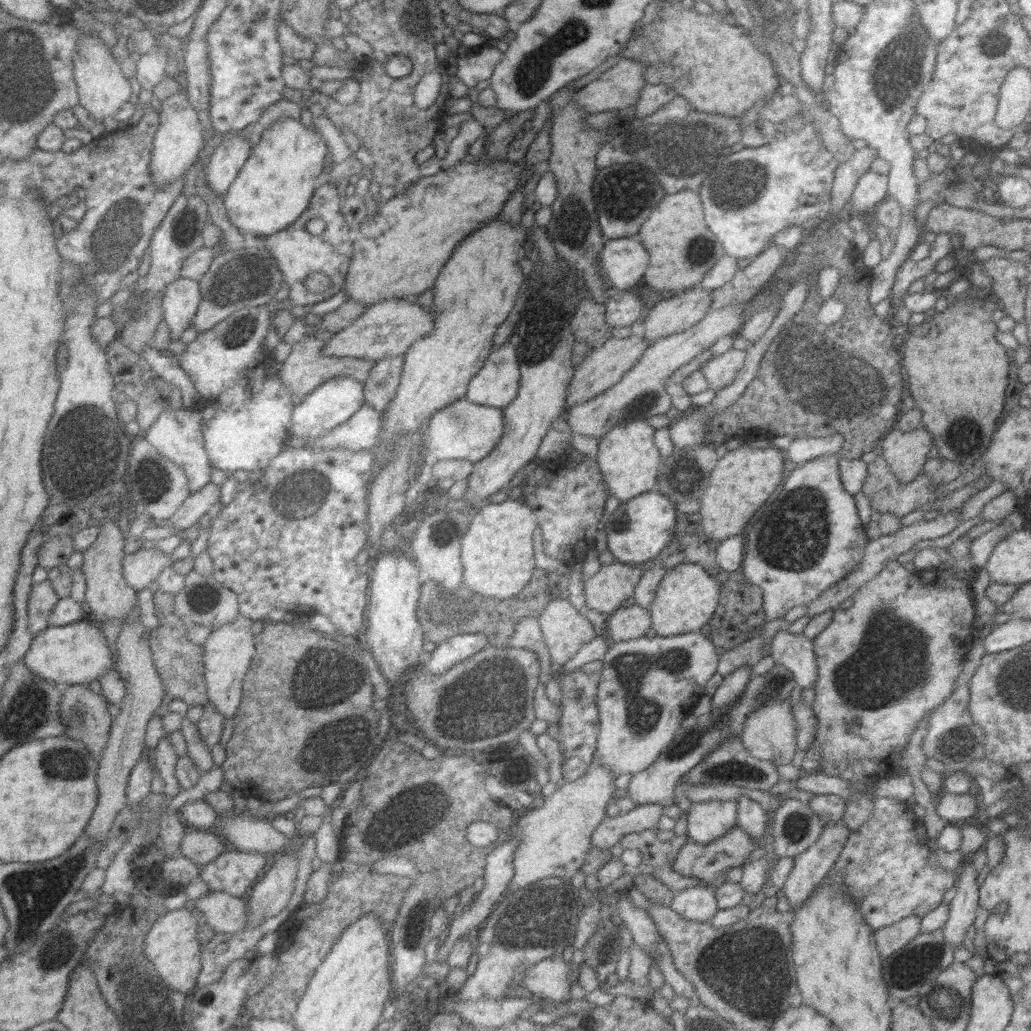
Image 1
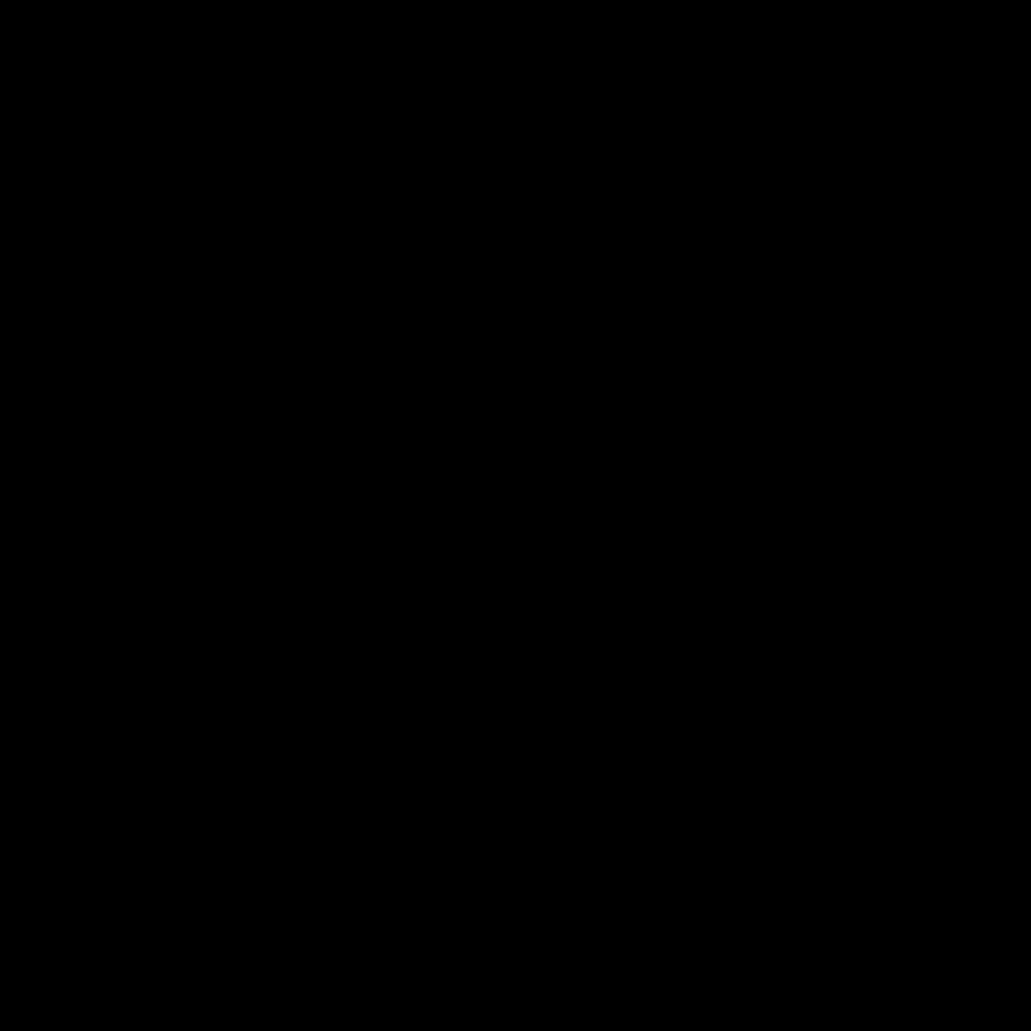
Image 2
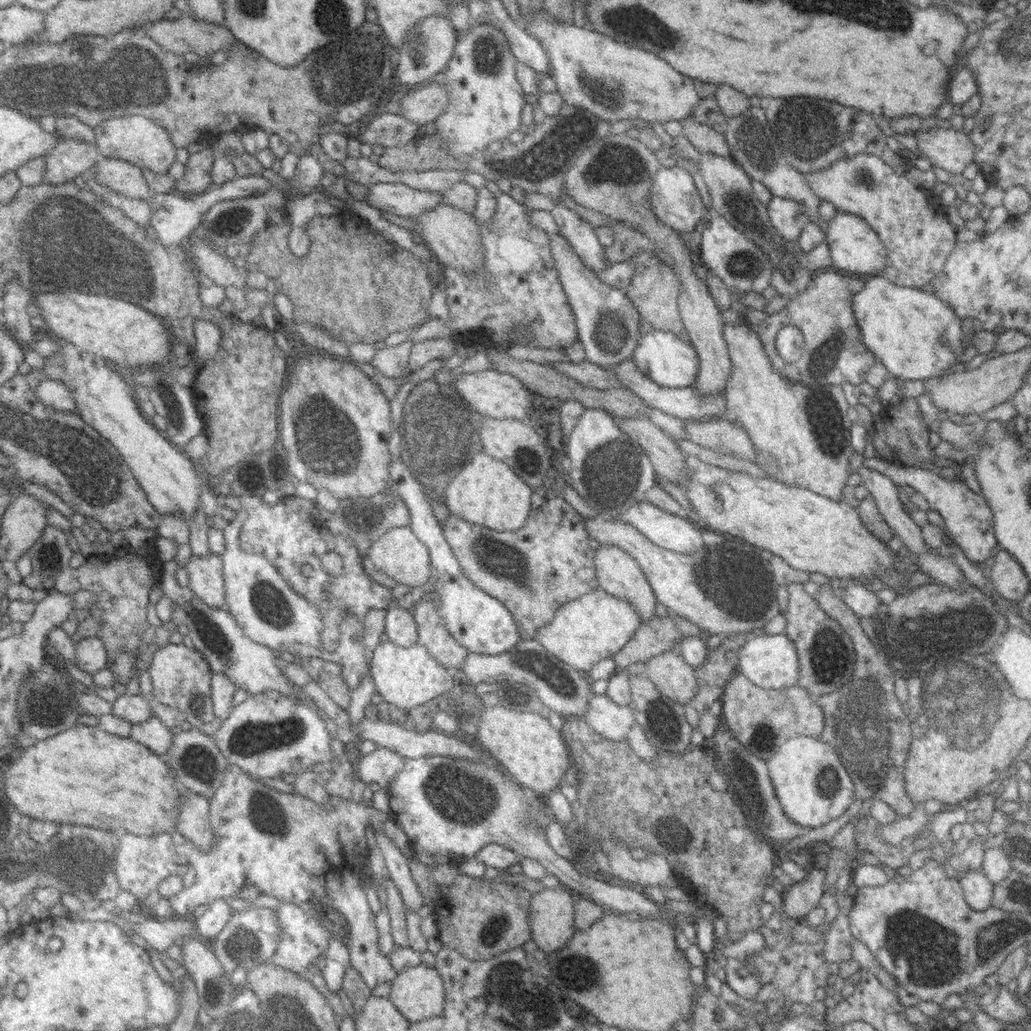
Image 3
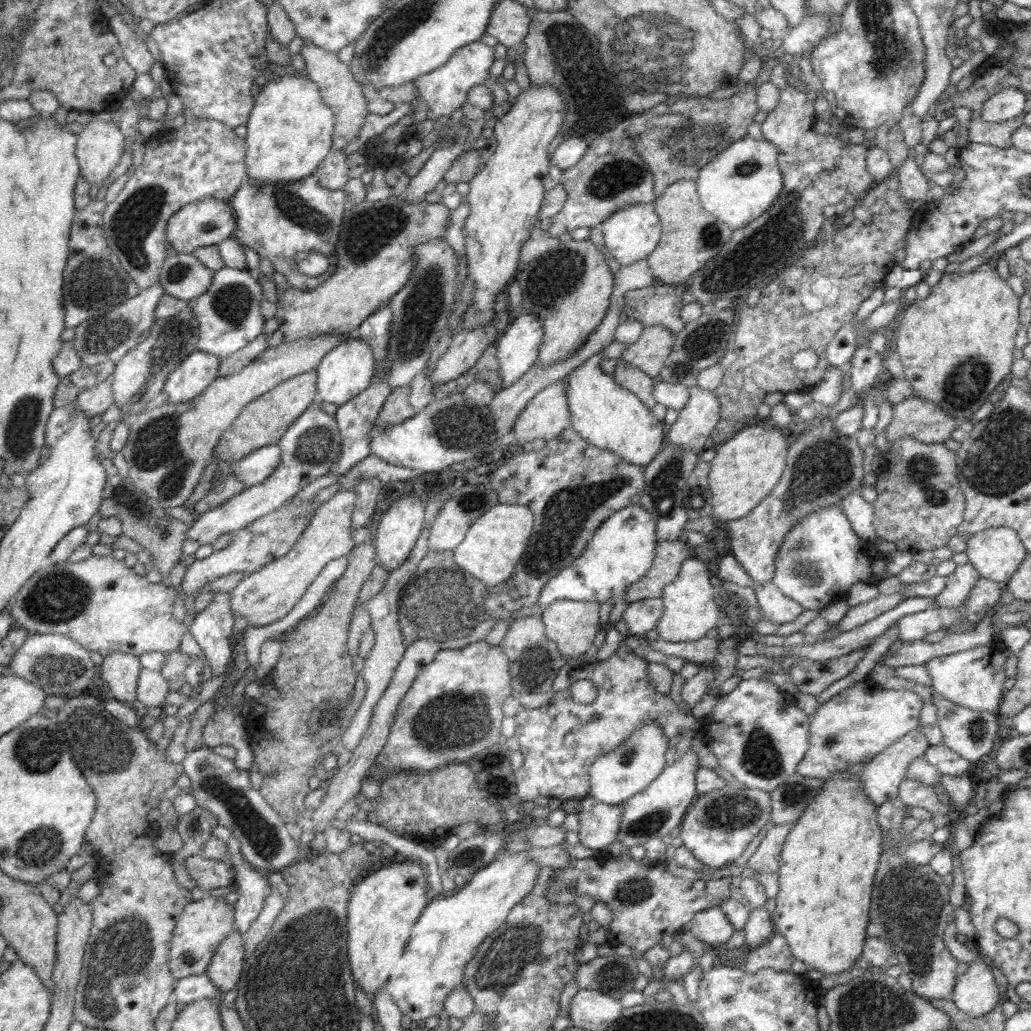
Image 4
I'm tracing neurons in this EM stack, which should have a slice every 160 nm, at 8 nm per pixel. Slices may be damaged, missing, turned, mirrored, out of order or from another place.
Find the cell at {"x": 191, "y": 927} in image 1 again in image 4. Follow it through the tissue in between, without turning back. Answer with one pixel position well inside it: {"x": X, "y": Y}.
{"x": 205, "y": 923}

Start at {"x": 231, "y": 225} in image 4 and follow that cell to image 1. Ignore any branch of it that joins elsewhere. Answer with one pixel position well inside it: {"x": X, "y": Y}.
{"x": 226, "y": 162}

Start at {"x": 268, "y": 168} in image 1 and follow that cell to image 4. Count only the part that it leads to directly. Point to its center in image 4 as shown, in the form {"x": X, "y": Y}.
{"x": 290, "y": 130}

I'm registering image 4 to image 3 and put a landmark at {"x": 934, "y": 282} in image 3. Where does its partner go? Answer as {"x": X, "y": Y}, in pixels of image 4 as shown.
{"x": 234, "y": 128}

